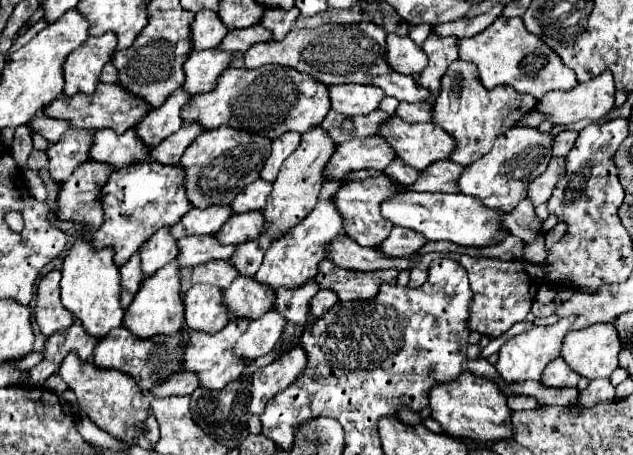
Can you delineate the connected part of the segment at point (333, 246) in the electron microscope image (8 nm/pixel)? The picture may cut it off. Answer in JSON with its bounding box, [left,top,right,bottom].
[327,234,419,270]

